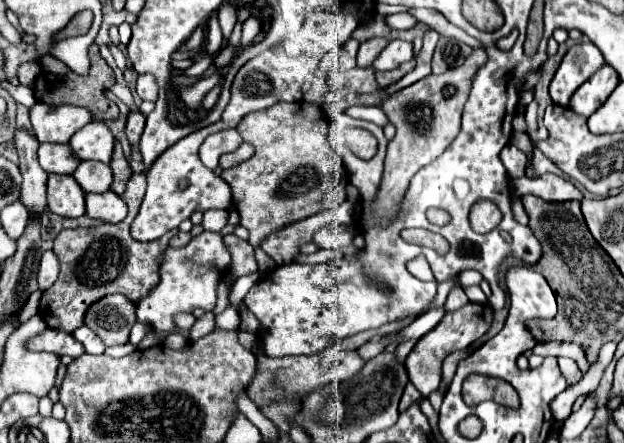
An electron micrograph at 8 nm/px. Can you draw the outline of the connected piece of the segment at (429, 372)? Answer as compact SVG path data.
M469 302L463 308L459 308L459 310L447 312L443 316L443 320L413 346L411 354L405 360L405 368L407 368L409 380L421 392L421 396L427 398L431 392L435 392L439 388L443 358L447 354L455 352L455 350L463 350L469 344L473 344L477 338L481 338L489 330L491 322L493 322L493 308L489 310L485 304L473 304L473 302Z

